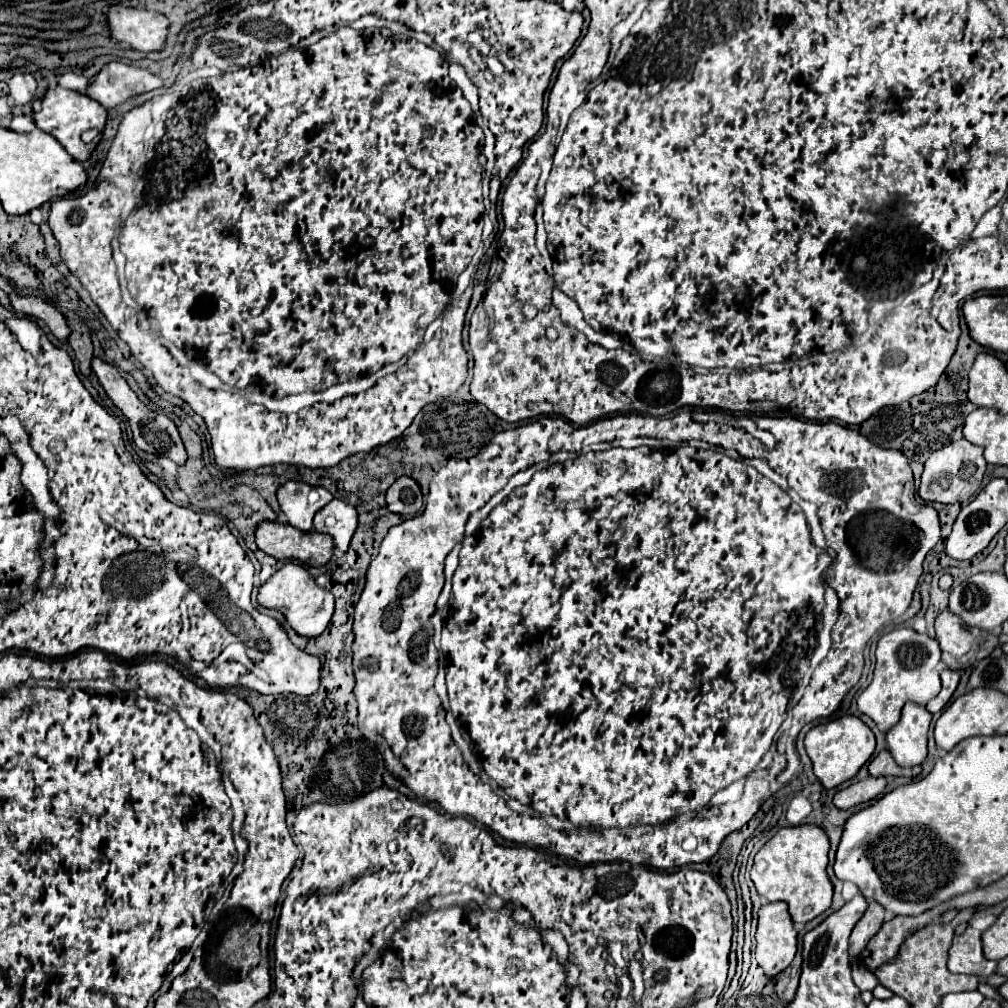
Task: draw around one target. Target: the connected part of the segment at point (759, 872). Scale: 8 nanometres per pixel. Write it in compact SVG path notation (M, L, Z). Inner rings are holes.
M816 824L780 828L754 856L752 882L758 894L768 900L784 900L790 908L790 916L796 924L806 924L822 914L832 900L832 882L826 874L830 840L826 832Z

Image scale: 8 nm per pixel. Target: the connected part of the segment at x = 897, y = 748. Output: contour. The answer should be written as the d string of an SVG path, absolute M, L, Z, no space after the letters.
M908 702L902 708L898 724L886 732L888 752L894 756L898 766L916 766L926 758L928 728L932 714L914 702Z

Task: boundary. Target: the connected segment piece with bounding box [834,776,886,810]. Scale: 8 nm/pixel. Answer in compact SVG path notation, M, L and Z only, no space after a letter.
M864 778L844 790L840 790L836 796L834 796L834 806L840 808L840 810L848 810L848 808L854 808L854 806L860 806L860 804L866 804L874 798L878 798L886 788L886 778Z

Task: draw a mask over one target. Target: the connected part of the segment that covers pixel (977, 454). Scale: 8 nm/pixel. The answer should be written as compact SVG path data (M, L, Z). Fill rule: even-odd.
M962 438L930 454L930 458L924 464L922 484L918 494L926 502L942 502L942 504L964 502L980 490L980 480L984 478L984 472L986 472L986 460L982 456L982 448Z

